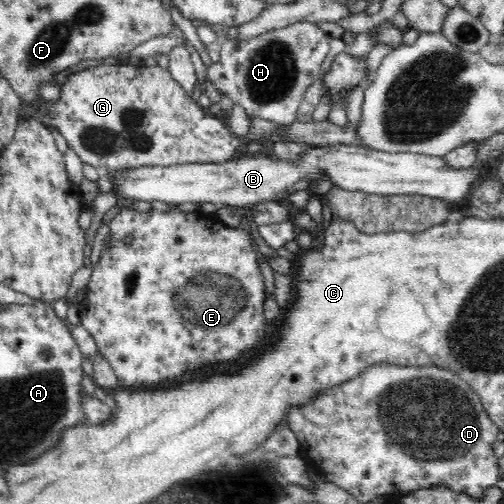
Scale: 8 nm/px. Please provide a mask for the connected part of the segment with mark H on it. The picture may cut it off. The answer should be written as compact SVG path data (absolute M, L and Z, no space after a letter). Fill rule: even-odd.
M297 21L284 28L258 33L250 37L250 42L226 39L218 50L220 62L208 67L208 78L218 90L222 90L222 98L228 96L236 104L242 104L250 119L290 125L297 120L299 104L306 89L320 80L330 40L330 35L311 21ZM260 100L262 104L278 106L260 106Z

